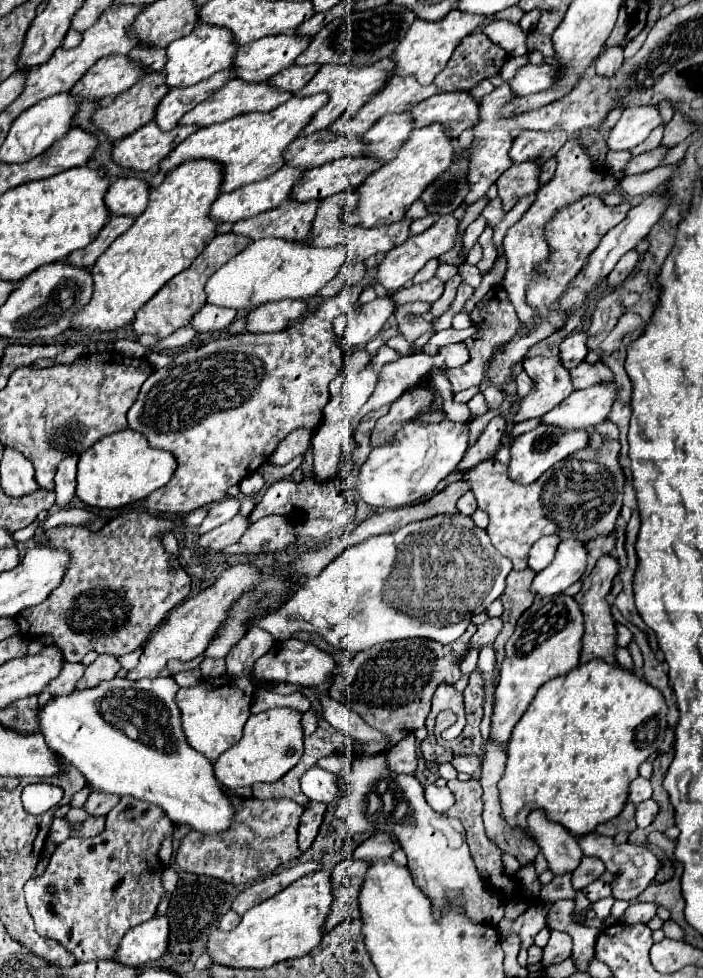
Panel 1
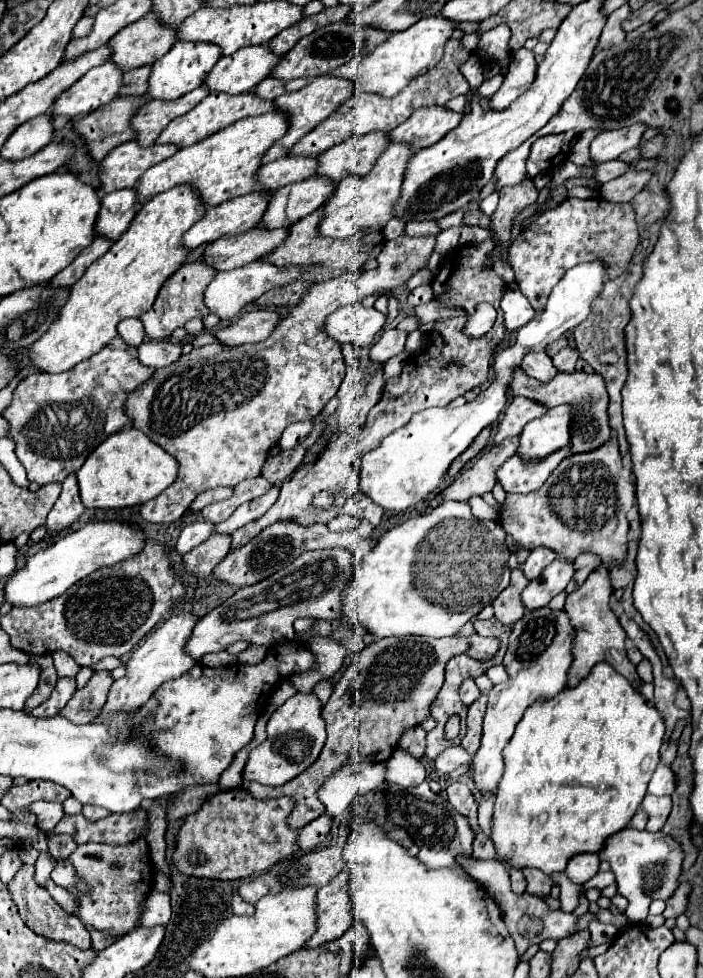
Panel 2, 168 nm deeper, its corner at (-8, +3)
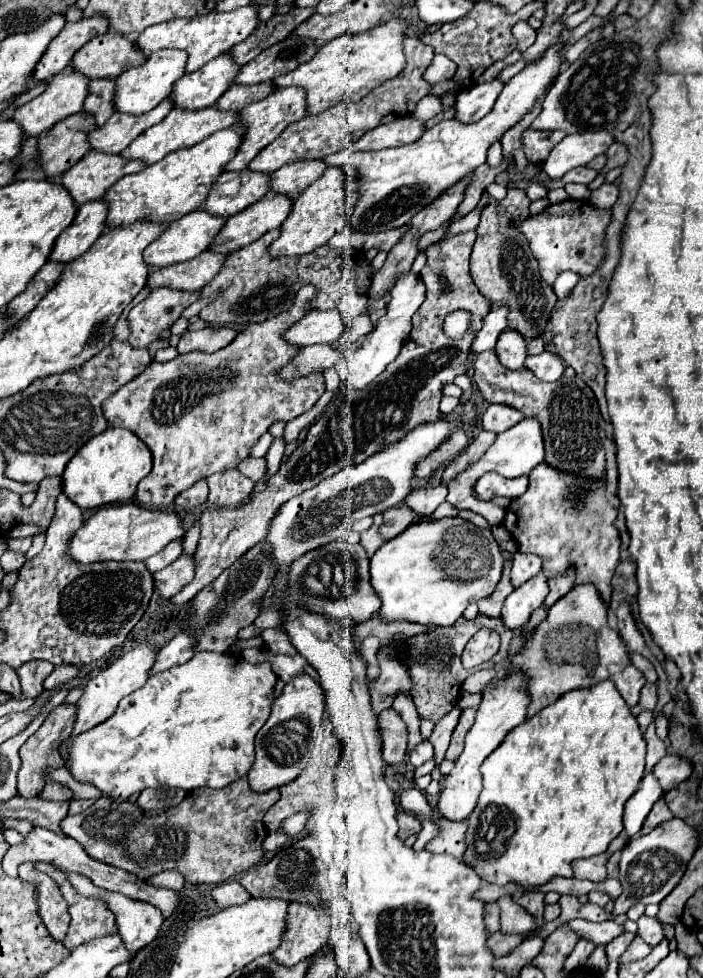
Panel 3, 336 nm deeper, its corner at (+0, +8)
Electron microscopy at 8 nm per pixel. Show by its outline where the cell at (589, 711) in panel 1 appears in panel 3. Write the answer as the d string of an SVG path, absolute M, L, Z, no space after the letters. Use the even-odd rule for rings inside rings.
M602 680L602 684L596 684L594 688L582 688L574 692L566 692L566 696L560 696L554 704L546 706L538 716L532 716L530 720L524 720L518 728L512 728L512 732L506 734L502 744L484 760L482 764L482 778L484 778L484 788L480 794L480 800L474 808L474 812L468 818L468 832L466 832L466 844L468 850L464 854L466 862L478 872L478 876L486 882L506 886L508 882L518 882L524 888L528 886L538 886L546 884L554 876L572 876L570 862L576 858L588 858L602 854L608 844L622 832L622 814L624 814L624 804L626 800L638 790L638 784L644 774L644 756L646 756L646 740L640 730L640 724L632 710L626 706L622 696L618 696L618 690L614 688L612 680Z

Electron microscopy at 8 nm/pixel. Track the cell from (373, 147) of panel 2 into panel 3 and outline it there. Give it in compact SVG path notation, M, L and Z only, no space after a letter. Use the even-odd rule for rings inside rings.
M322 158L298 160L294 164L282 166L278 172L274 172L270 188L272 188L272 192L294 198L300 192L304 192L318 176L322 176L324 170L326 170L326 164L322 164Z

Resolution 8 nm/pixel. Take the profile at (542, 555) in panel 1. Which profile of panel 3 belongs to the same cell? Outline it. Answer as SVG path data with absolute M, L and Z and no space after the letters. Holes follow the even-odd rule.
M516 552L514 554L514 566L512 566L512 584L520 586L526 580L530 580L532 576L536 576L542 570L542 560L538 560L538 556L534 554L522 554Z

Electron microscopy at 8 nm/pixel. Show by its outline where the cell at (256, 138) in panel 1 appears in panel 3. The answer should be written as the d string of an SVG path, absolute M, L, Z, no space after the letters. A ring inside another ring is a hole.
M234 124L234 128L226 128L222 132L214 132L202 140L202 144L194 144L194 148L182 148L158 160L156 164L146 166L142 172L128 174L118 180L104 196L108 202L108 226L132 224L136 220L158 220L158 222L174 222L180 216L198 210L198 204L206 200L206 192L210 192L210 184L218 180L224 172L224 166L236 156L242 144L242 124Z

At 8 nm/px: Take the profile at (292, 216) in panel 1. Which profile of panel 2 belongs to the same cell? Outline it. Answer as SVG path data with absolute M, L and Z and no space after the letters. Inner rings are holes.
M260 227L250 229L250 233L242 233L242 237L222 237L214 245L208 245L202 253L204 263L210 265L216 273L238 269L254 259L270 253L284 237L288 229L272 229L264 231Z

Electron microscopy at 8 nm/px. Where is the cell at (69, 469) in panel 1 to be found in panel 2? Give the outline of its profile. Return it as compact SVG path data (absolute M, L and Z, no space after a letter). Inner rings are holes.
M72 475L70 479L66 479L62 483L62 493L60 493L56 505L52 507L50 515L48 515L48 521L46 521L46 527L48 527L46 529L46 537L48 539L54 539L62 531L66 531L68 527L72 527L72 523L76 523L82 513L84 513L84 505L80 503L76 477Z

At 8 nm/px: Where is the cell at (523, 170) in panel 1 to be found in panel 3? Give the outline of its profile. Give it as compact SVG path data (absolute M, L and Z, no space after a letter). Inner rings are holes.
M510 188L504 200L492 200L484 206L480 224L476 228L478 238L470 258L470 276L480 292L492 300L492 308L508 302L508 326L518 330L522 336L532 338L542 336L542 332L546 330L546 322L556 304L556 296L552 288L542 282L538 274L538 262L526 246L526 238L510 226L512 220L524 220L530 214L528 204L530 198L522 188Z

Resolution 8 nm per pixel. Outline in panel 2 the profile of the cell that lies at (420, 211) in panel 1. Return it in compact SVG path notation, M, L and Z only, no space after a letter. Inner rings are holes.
M392 218L382 229L385 240L395 239L396 237L404 236L406 224L401 219Z

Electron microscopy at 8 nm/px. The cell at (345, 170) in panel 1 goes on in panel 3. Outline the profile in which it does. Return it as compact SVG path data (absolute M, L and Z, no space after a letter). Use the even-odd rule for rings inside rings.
M268 192L262 200L258 200L258 204L230 216L210 248L214 252L230 254L250 242L256 242L266 230L282 226L282 220L290 214L290 204L294 204L290 196L270 196Z

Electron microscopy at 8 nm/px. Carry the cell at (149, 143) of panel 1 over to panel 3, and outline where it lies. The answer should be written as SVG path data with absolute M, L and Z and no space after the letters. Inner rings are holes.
M90 152L76 166L64 172L62 184L68 188L74 202L80 206L88 200L98 200L106 190L116 184L122 176L144 170L144 160L126 160L120 154L110 156L108 152Z

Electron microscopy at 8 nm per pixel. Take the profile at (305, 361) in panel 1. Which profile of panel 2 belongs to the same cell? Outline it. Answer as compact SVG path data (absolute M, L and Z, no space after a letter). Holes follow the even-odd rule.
M396 237L392 241L386 241L376 258L378 269L364 271L360 277L348 273L328 279L324 283L310 285L300 303L274 327L266 341L230 349L222 349L222 345L218 343L192 349L188 355L182 355L172 365L156 369L150 381L132 391L126 399L124 413L132 419L132 425L136 429L146 433L156 445L160 445L178 461L176 481L166 487L166 491L140 507L142 519L148 523L174 523L184 515L184 511L202 491L220 485L234 487L244 479L258 477L266 461L266 453L278 443L282 431L290 423L314 419L340 387L340 381L344 377L344 355L342 347L334 343L334 339L326 337L322 329L324 319L336 309L350 303L360 303L364 297L374 295L380 289L394 289L406 283L414 271L428 263L434 251L434 243L434 237Z

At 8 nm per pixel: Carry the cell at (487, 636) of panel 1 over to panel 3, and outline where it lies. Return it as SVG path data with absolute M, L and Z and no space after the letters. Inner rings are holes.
M478 614L474 620L458 618L448 628L432 628L432 632L418 634L408 640L406 646L410 646L410 656L406 656L406 664L408 664L410 676L414 680L412 698L414 698L414 704L416 704L416 710L420 716L430 718L432 722L440 722L456 706L460 686L462 686L464 678L468 676L468 670L464 670L464 666L460 664L462 650L464 650L466 642L474 636L474 632L484 626L496 630L502 636L502 660L504 660L508 656L508 644L510 644L512 632L506 630L506 626L502 624L502 618L490 618L490 616L482 616L482 614Z

